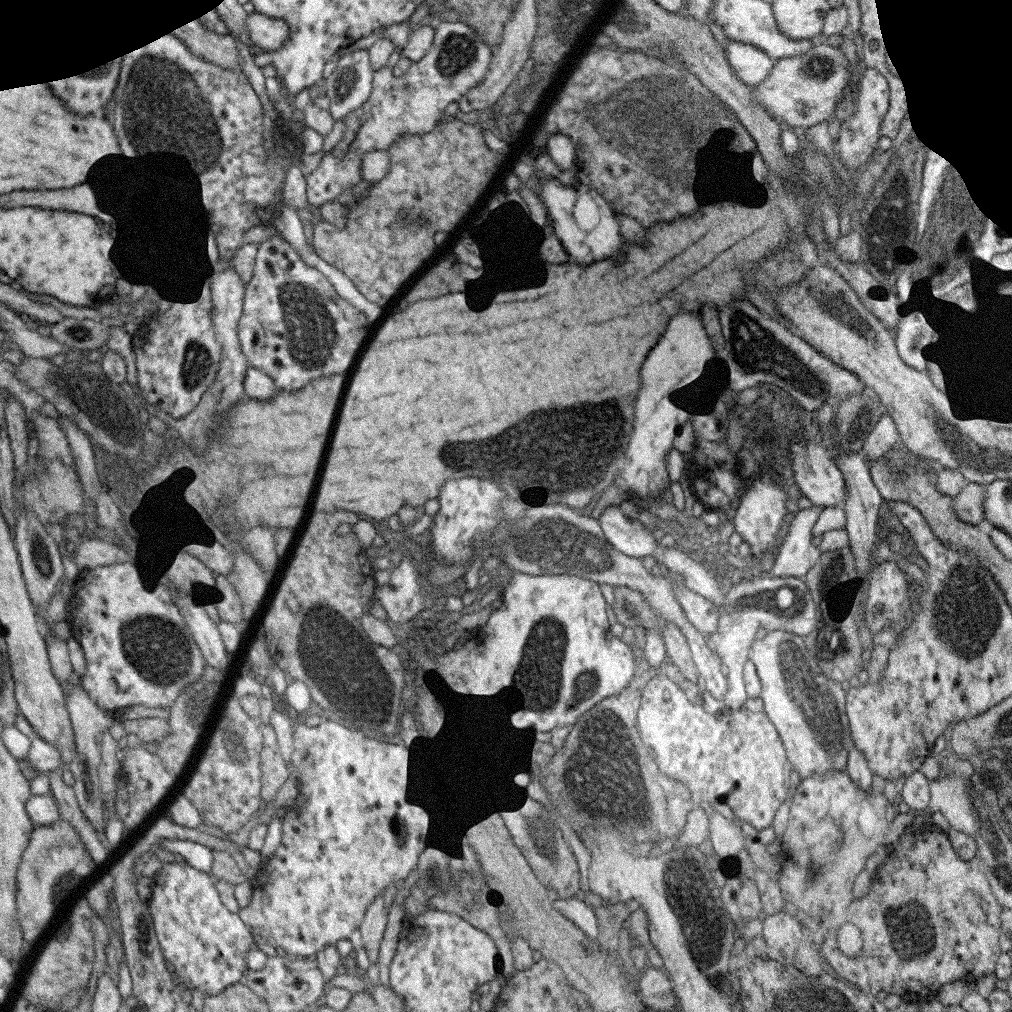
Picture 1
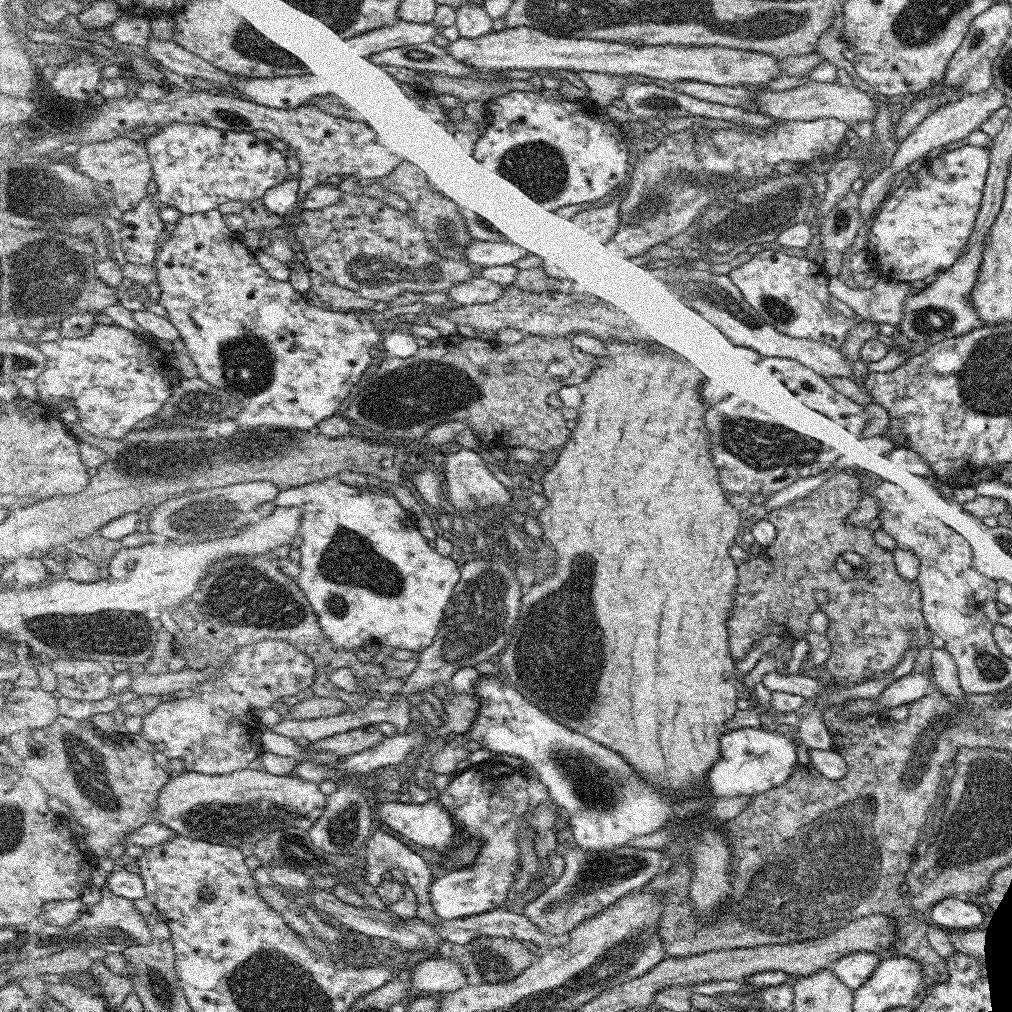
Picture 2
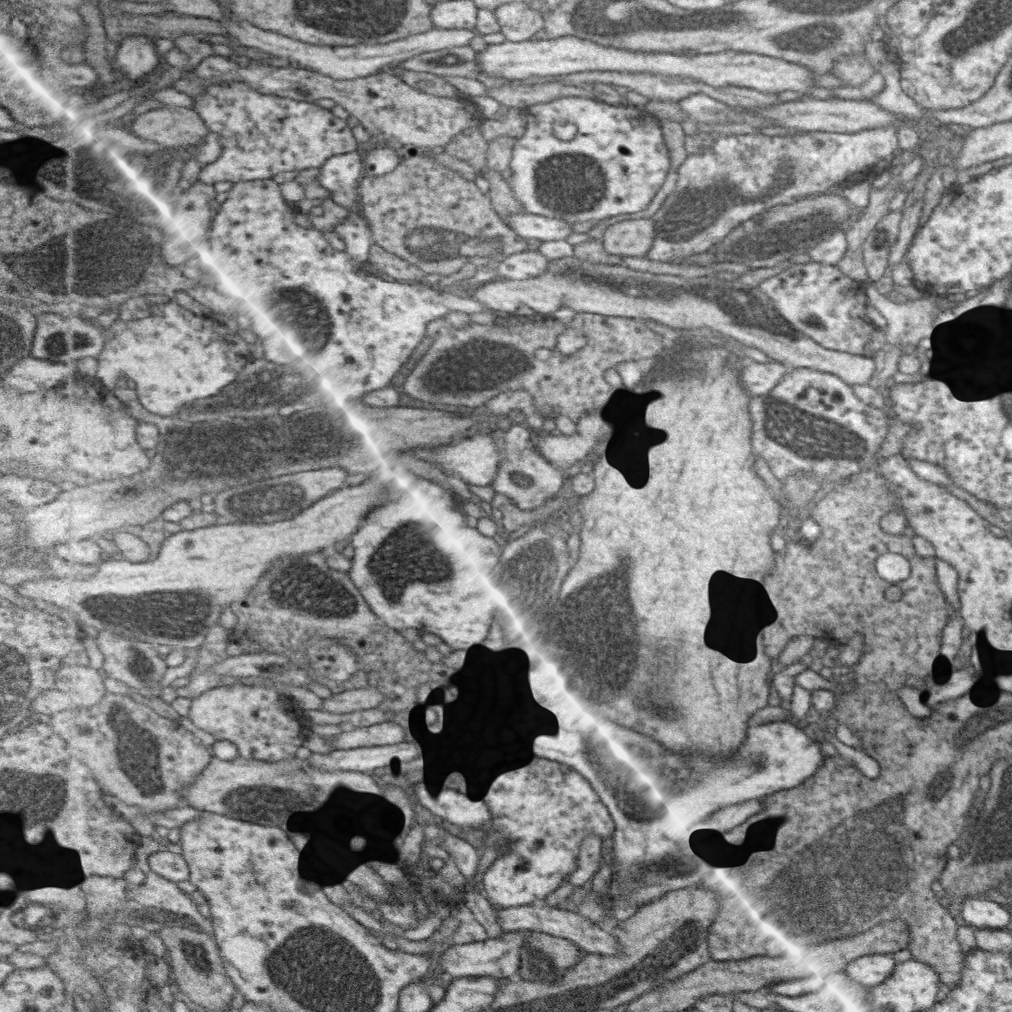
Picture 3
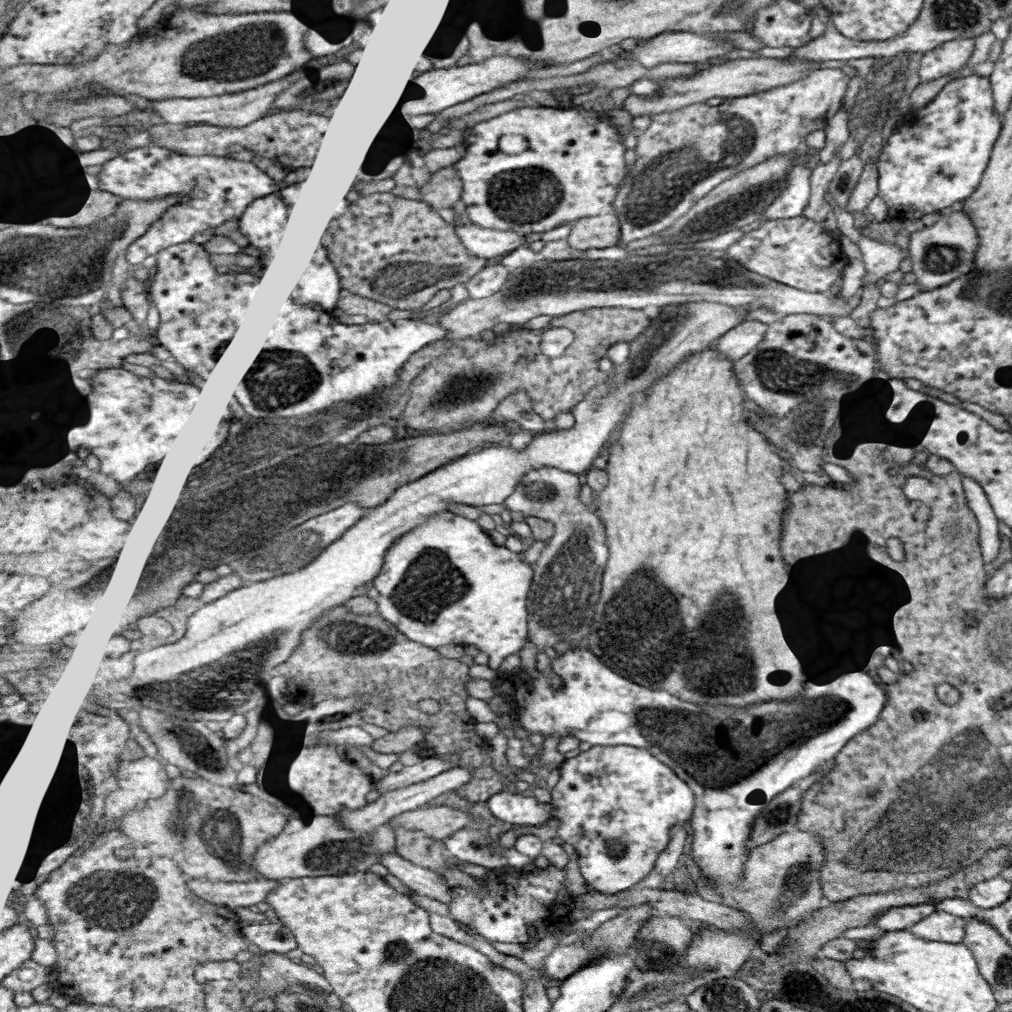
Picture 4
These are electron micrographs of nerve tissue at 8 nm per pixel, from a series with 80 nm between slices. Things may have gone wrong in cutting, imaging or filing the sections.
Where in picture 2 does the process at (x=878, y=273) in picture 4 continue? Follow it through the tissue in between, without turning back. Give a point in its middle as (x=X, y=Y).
(x=885, y=304)

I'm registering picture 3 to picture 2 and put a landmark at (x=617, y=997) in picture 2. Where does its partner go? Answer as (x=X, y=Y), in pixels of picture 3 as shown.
(x=651, y=999)

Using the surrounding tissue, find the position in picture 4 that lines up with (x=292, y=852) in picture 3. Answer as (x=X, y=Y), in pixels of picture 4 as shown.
(x=386, y=894)

